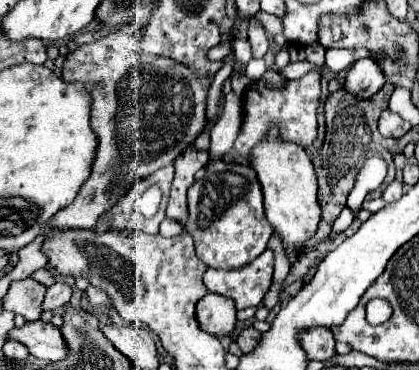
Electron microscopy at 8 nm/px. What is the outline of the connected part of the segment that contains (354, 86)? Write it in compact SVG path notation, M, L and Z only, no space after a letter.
M362 58L358 62L354 62L344 78L344 88L360 98L366 100L372 94L376 94L380 88L384 86L384 76L382 70L378 68L378 64L372 58Z

